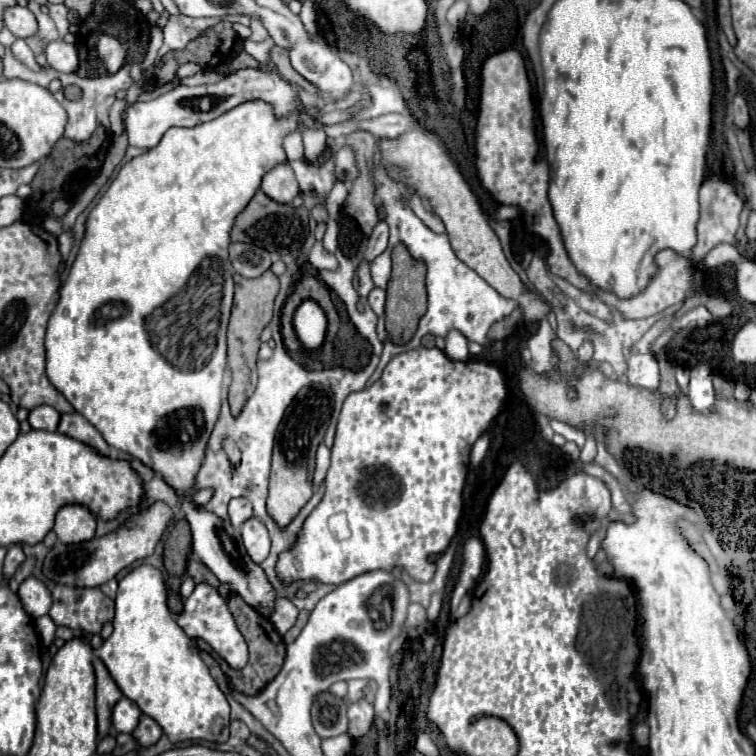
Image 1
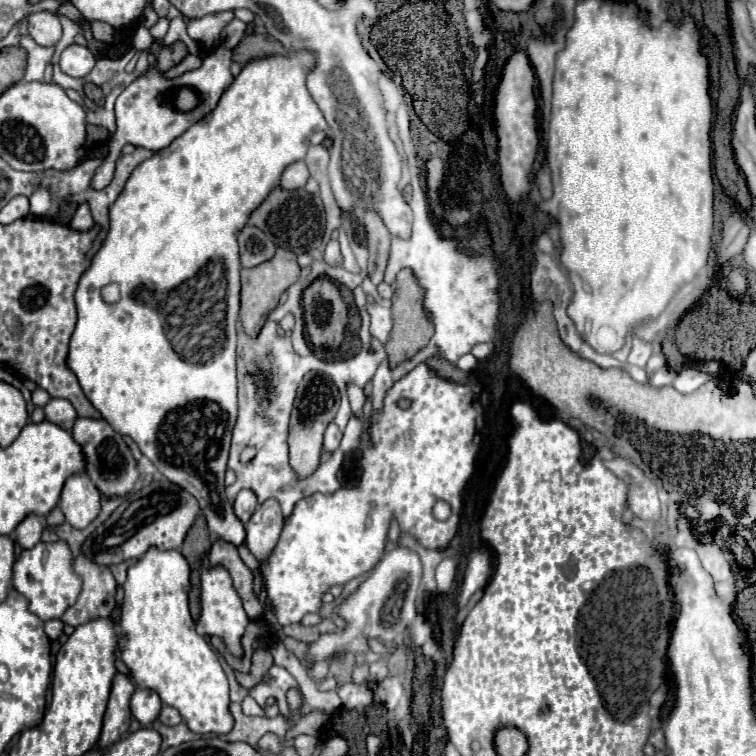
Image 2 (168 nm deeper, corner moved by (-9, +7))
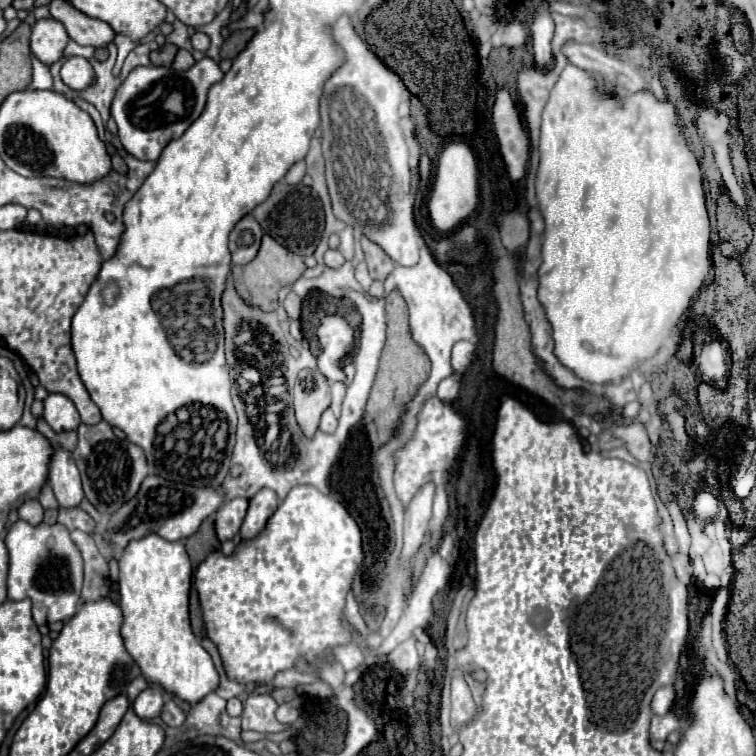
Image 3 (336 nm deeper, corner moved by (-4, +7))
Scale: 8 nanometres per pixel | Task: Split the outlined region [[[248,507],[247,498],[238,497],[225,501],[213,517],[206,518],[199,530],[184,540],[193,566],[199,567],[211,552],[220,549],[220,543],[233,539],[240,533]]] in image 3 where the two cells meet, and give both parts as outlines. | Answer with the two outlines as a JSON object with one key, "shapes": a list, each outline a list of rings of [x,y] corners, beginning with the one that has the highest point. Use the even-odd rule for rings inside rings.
{"shapes":[[[[233,498],[225,501],[224,504],[215,511],[213,515],[217,539],[220,543],[233,539],[237,533],[240,533],[243,519],[249,507],[249,499]]],[[[213,517],[206,518],[199,530],[184,540],[184,546],[191,558],[191,564],[197,567],[211,552],[220,549]]]]}

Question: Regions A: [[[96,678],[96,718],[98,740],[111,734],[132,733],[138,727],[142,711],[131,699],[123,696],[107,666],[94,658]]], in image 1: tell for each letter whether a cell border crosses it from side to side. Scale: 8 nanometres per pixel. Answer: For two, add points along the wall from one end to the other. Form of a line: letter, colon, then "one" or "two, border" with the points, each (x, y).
A: two, border (123, 696), (112, 709), (111, 726), (114, 730)

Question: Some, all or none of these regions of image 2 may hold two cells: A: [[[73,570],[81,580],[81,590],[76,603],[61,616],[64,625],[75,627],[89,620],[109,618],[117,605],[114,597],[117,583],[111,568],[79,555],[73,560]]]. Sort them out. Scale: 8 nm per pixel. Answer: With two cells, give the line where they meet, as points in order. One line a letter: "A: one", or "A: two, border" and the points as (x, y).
A: one

